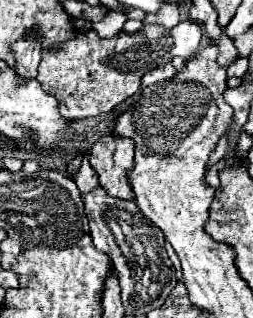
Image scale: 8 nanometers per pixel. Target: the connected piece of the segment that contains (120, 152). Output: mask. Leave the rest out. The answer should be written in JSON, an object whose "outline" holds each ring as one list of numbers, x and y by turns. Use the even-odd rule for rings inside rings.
{"outline":[[115,133,101,135,99,141,89,151,89,161,99,175,101,187,119,199,133,199,129,185,129,169,133,169,135,145,127,137,117,137]]}

